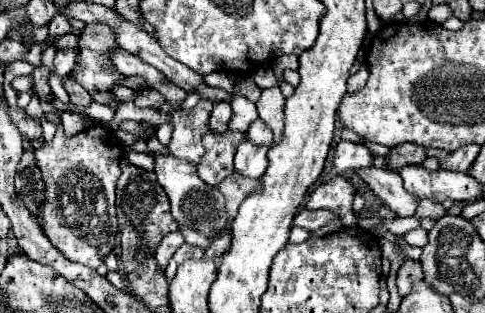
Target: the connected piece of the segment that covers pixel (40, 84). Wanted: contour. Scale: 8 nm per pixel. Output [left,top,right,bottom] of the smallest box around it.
[31,65,51,101]

